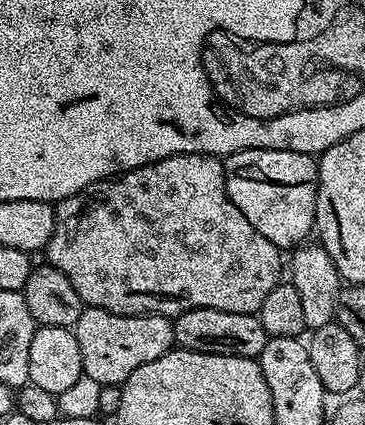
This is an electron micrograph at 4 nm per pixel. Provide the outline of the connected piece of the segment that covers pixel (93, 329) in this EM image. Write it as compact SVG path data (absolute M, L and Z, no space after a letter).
M85 307L83 314L78 318L74 331L78 338L78 350L82 350L84 375L94 378L94 382L98 382L101 386L123 385L124 380L130 378L130 374L134 374L134 370L138 370L138 366L146 366L146 362L154 362L154 358L162 358L167 352L173 351L174 345L176 344L174 330L172 329L172 320L166 316L123 316L122 314L107 312L101 308Z

